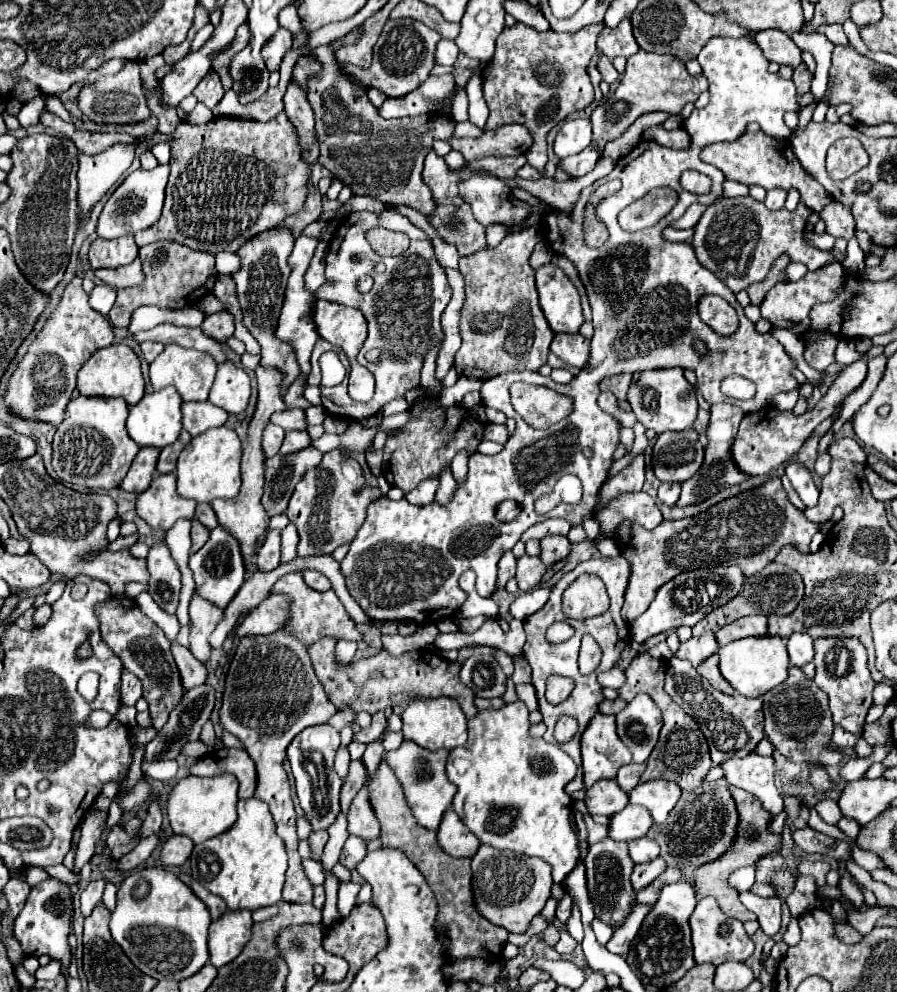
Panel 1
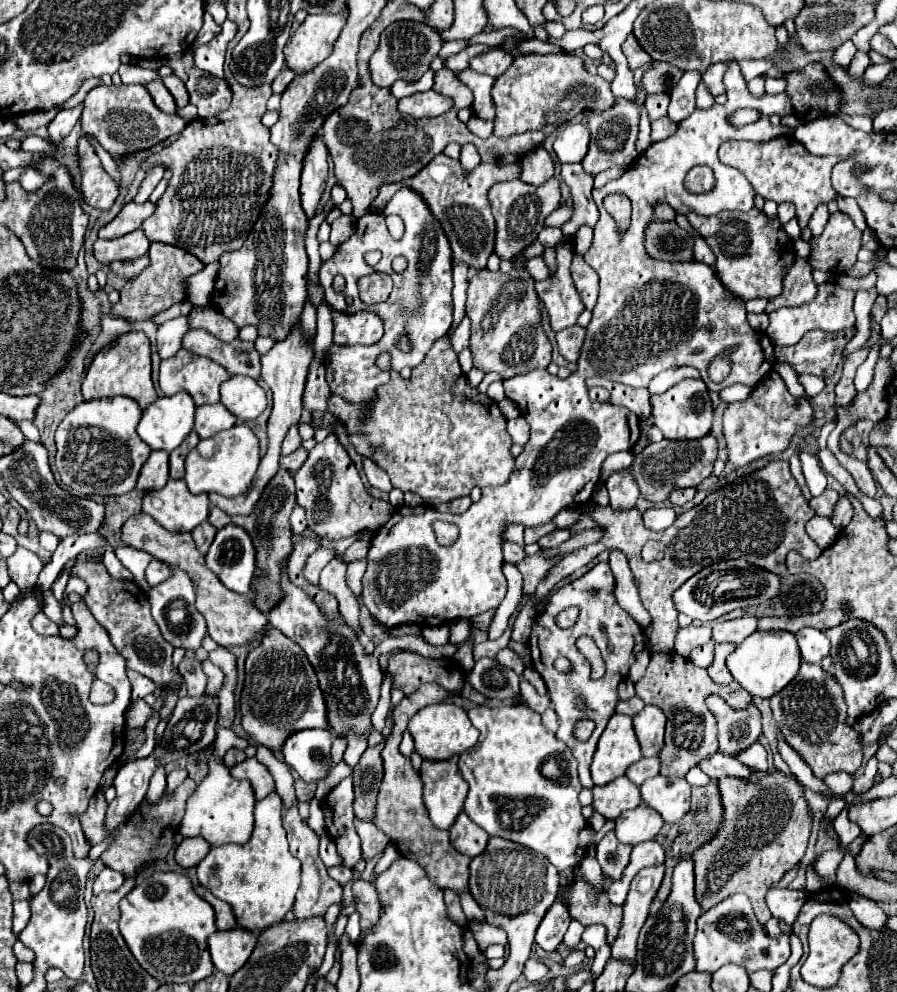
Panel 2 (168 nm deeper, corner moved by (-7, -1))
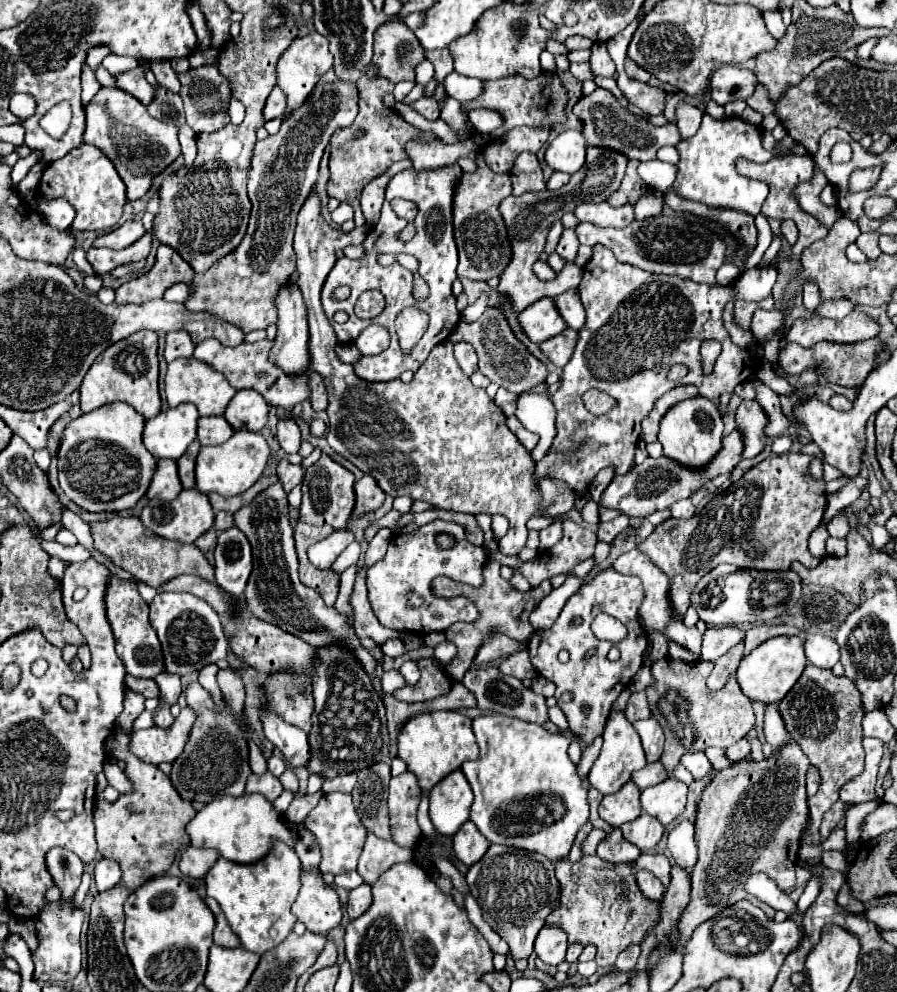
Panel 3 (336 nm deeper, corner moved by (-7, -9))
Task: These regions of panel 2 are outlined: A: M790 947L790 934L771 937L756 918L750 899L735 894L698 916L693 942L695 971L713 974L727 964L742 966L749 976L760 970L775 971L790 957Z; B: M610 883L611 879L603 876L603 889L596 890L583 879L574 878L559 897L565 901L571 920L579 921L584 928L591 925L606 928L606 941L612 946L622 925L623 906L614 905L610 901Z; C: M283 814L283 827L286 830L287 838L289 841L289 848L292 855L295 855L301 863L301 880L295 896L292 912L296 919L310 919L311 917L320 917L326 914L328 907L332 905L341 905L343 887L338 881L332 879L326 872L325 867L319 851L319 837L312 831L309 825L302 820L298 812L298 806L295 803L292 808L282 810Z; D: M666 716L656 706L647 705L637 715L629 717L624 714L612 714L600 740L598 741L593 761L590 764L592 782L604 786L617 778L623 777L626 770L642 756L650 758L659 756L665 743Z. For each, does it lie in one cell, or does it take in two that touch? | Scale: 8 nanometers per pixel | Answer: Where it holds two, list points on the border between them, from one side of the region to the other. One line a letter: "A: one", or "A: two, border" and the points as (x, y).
A: one
B: one
C: one
D: two, border (633, 717), (633, 731), (642, 755)

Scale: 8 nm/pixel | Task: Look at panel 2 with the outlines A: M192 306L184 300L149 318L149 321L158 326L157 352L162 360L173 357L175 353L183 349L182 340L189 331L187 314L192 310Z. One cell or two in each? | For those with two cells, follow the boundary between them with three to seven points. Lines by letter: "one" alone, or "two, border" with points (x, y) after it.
A: two, border (186, 316), (181, 315), (165, 320), (158, 326)

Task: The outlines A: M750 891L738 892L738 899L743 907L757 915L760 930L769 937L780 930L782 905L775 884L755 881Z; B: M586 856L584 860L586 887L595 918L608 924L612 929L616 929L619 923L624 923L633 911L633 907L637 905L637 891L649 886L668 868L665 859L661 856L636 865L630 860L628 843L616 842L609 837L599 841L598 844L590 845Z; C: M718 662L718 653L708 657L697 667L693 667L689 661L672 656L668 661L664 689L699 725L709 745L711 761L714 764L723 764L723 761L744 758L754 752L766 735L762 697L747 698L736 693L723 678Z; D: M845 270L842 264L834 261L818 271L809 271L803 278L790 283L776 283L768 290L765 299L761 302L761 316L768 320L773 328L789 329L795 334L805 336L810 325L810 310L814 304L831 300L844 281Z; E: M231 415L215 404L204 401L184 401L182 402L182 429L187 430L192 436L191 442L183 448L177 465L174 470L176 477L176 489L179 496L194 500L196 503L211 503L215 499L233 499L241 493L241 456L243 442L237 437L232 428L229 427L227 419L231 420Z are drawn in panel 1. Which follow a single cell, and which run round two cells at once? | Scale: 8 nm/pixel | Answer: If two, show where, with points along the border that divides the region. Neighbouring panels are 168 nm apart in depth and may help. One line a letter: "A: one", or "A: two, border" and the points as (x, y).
A: two, border (750, 892), (762, 897), (777, 897)
B: two, border (636, 865), (632, 869), (630, 876), (631, 886), (636, 891)
C: two, border (696, 667), (696, 671), (714, 687), (727, 694), (735, 693)
D: one
E: two, border (228, 424), (209, 427), (192, 437)

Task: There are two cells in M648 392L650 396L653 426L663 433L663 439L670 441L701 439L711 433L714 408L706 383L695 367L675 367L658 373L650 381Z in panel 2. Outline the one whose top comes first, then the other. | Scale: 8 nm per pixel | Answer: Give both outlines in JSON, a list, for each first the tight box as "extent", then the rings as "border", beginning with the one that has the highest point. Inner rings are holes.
[{"extent":[647,365,701,396],"border":[[[687,365],[666,369],[666,371],[658,373],[658,375],[650,381],[650,384],[647,387],[649,395],[653,396],[665,393],[665,391],[668,391],[670,387],[673,387],[686,378],[700,379],[701,375],[698,369],[695,367],[688,367]]]},{"extent":[650,379,714,441],"border":[[[683,379],[668,391],[660,395],[650,396],[653,426],[663,433],[663,439],[670,441],[701,439],[711,433],[714,408],[706,383],[700,379]]]}]

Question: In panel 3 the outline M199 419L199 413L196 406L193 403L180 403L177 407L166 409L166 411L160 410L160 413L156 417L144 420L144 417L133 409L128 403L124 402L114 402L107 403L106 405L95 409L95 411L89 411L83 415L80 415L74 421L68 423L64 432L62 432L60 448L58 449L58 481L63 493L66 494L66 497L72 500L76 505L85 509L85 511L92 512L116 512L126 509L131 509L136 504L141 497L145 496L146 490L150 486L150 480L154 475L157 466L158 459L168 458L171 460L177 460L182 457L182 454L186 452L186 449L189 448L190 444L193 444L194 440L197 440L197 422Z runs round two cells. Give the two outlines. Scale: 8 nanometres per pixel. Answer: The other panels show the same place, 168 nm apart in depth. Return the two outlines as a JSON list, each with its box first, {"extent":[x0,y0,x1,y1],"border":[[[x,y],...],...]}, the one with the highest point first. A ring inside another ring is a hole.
[{"extent":[57,402,157,512],"border":[[[124,402],[107,403],[70,421],[57,453],[58,481],[66,497],[92,512],[122,511],[138,504],[157,466],[142,442],[144,427],[144,417]]]},{"extent":[142,403,199,460],"border":[[[193,403],[160,410],[156,417],[145,420],[142,442],[158,459],[177,460],[197,440],[199,413]]]}]

